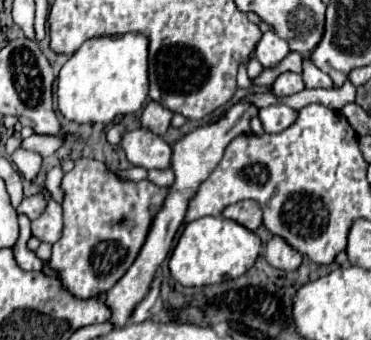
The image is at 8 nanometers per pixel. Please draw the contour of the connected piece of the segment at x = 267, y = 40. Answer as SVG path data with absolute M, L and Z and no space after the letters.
M266 31L254 51L254 57L264 65L264 69L270 69L276 67L288 53L290 53L288 43L274 31Z

